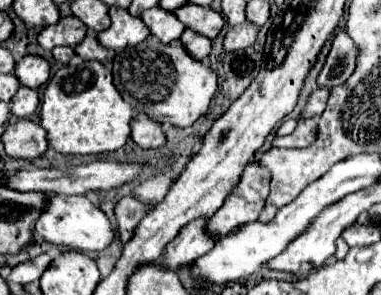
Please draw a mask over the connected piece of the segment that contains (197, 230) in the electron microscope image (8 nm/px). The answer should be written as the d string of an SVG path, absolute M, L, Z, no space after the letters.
M192 221L192 225L186 225L174 241L168 243L164 253L164 269L178 271L184 265L190 265L190 261L196 261L208 249L212 249L214 239L208 239L208 233L204 233L206 221Z

